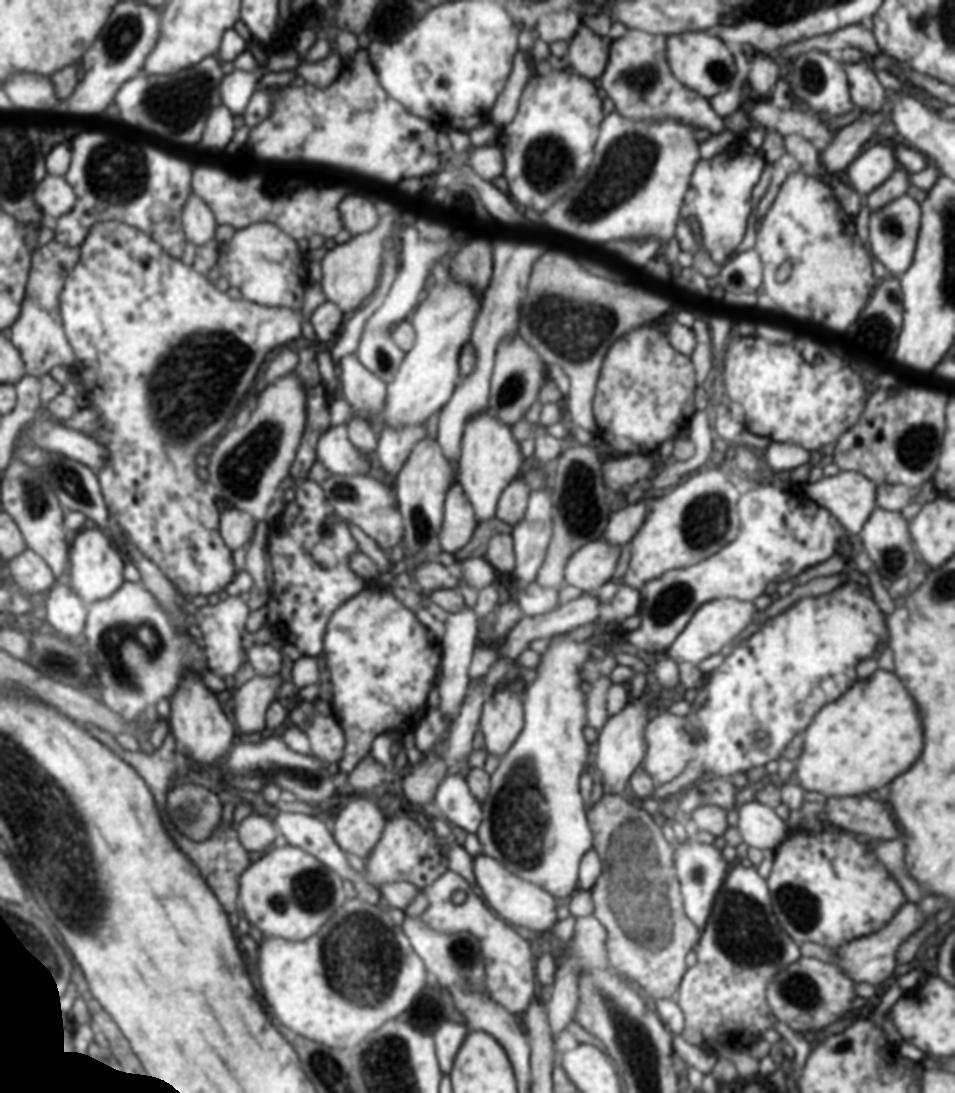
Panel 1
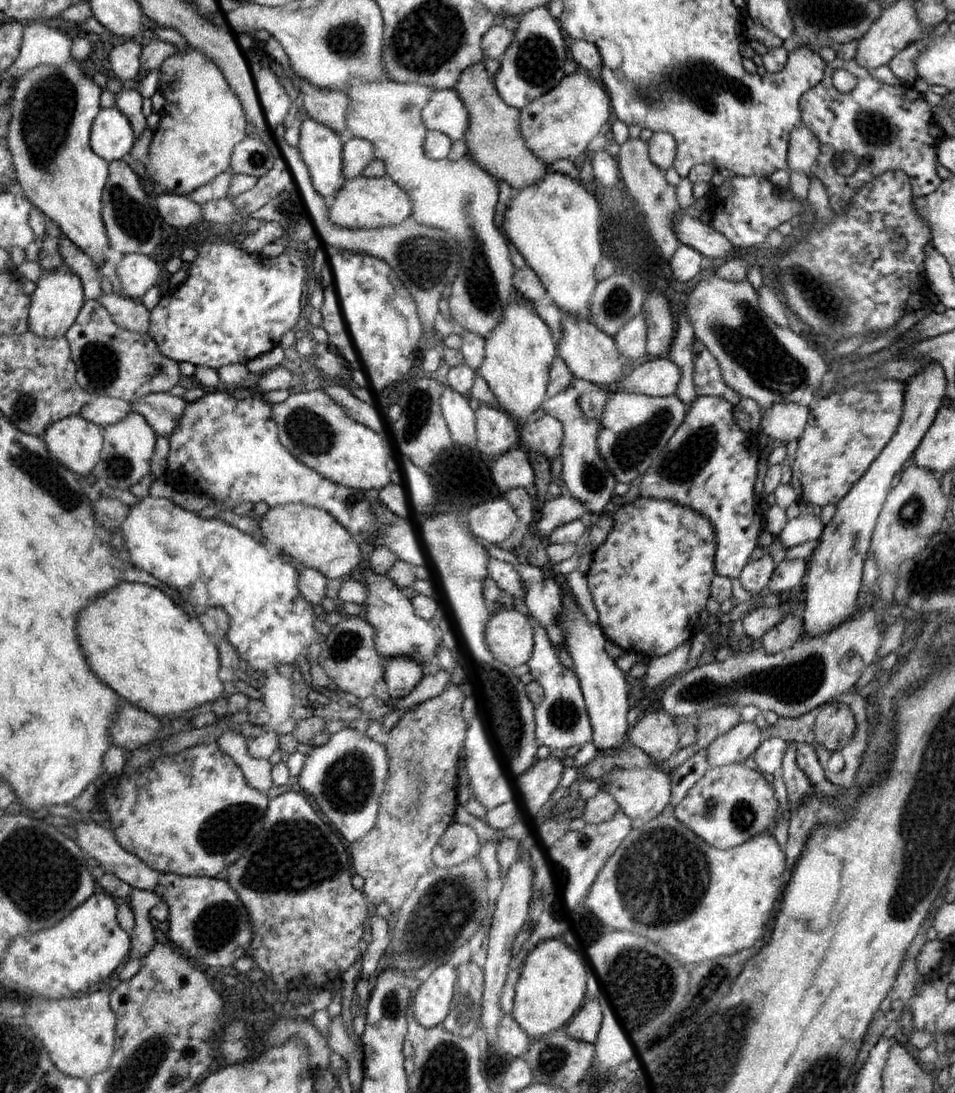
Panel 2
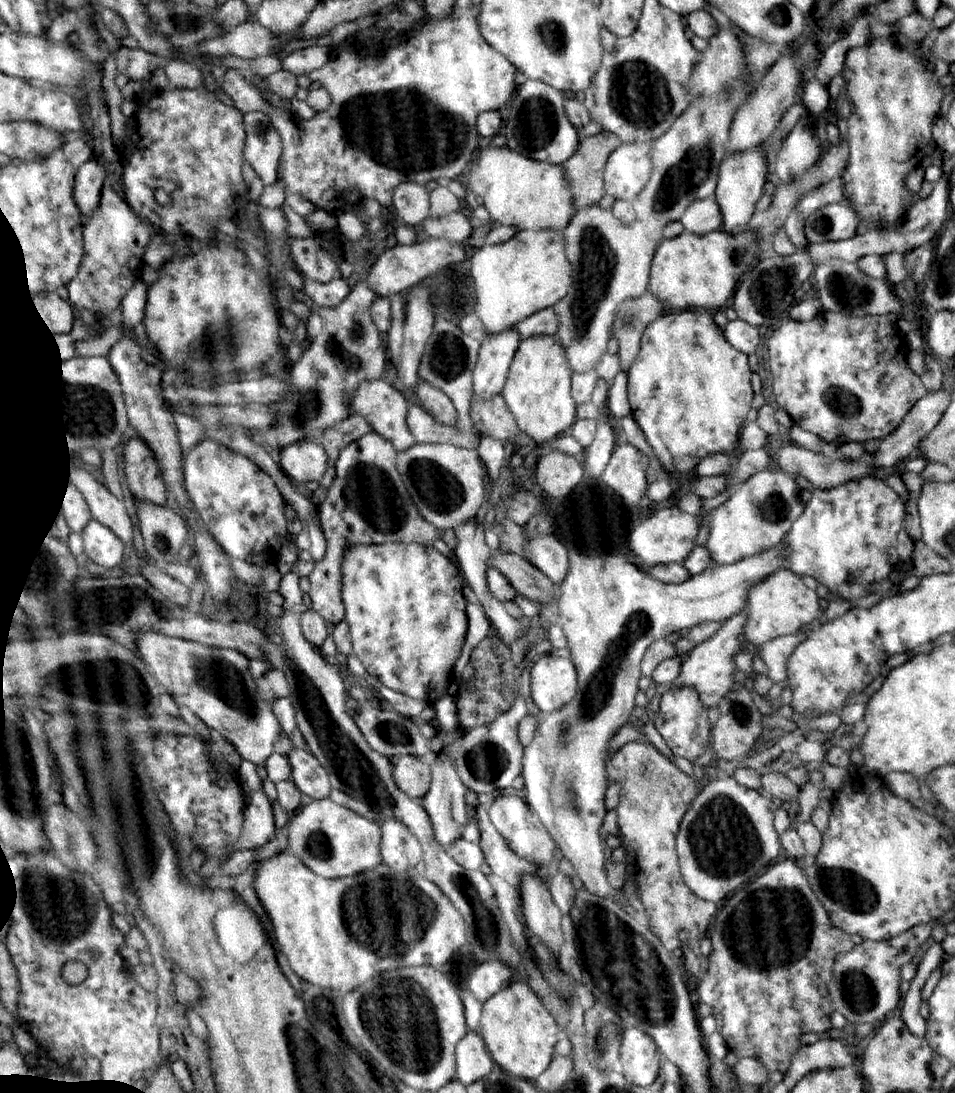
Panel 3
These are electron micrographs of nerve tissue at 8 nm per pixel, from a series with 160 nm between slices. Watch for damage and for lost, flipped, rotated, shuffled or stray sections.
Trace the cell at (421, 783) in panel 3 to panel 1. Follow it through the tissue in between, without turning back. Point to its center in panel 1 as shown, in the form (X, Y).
(358, 828)

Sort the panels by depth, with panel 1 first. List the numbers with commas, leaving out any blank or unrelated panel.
1, 2, 3

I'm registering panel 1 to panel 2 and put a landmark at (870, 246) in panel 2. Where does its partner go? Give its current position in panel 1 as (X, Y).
(139, 315)

